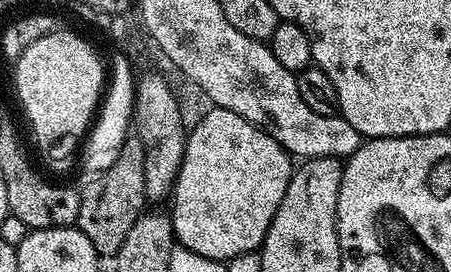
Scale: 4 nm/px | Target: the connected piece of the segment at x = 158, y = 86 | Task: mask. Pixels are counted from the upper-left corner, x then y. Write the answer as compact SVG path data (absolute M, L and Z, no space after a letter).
M146 72L137 77L134 85L133 131L144 146L144 190L147 201L162 200L174 191L178 171L184 162L188 135L187 125L182 125L182 108L174 88L158 72Z

